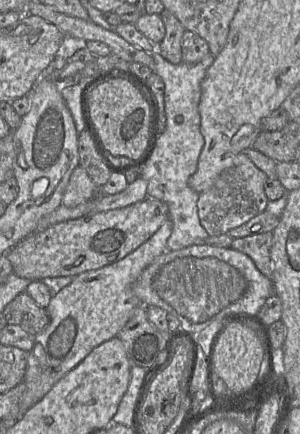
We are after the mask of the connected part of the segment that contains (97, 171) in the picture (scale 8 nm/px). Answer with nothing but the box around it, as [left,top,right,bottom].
[78,129,112,188]

